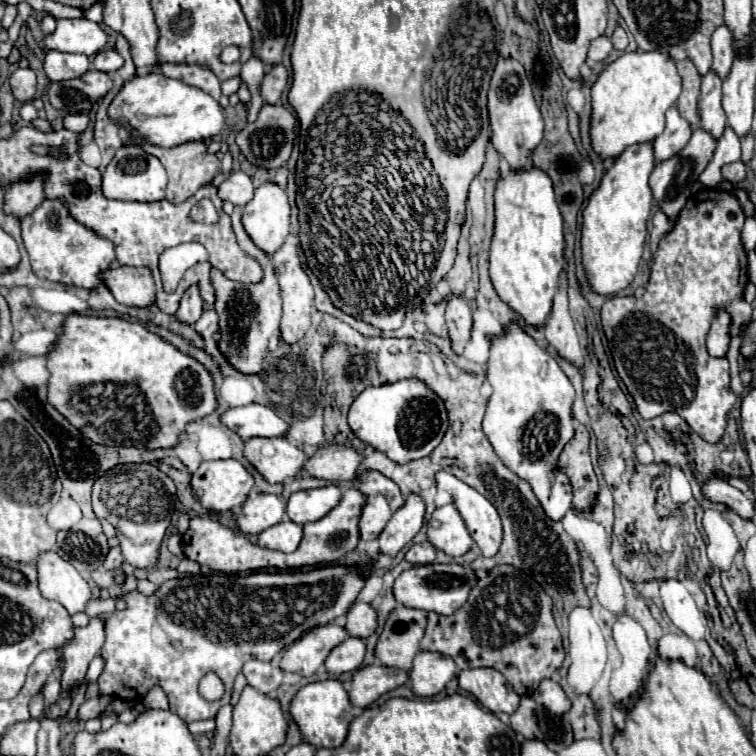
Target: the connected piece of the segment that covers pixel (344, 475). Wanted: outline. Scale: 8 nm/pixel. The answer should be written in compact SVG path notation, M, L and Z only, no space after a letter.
M320 446L318 452L308 458L308 464L304 464L304 472L312 478L326 478L330 482L352 480L360 462L362 454L350 446Z

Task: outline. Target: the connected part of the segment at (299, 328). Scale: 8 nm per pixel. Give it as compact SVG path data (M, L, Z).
M286 242L272 258L272 268L276 272L278 284L280 284L280 298L282 298L282 322L280 322L280 338L284 344L296 344L304 338L304 334L310 328L310 312L314 306L314 290L310 286L310 280L306 272L302 270L298 246L294 242Z

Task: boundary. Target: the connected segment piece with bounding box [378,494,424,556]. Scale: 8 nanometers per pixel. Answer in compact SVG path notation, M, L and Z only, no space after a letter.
M412 494L410 498L406 498L406 504L394 512L392 520L378 536L380 552L388 556L396 556L400 548L418 534L422 522L424 522L424 502L420 496Z

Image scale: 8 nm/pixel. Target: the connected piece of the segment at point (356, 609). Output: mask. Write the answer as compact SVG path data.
M356 602L346 612L346 624L344 624L344 628L354 638L368 638L370 634L374 634L376 626L378 626L376 612L366 602Z

